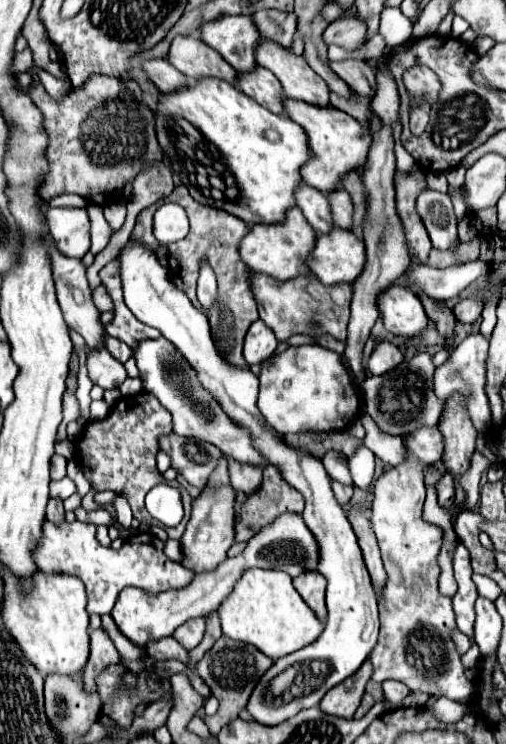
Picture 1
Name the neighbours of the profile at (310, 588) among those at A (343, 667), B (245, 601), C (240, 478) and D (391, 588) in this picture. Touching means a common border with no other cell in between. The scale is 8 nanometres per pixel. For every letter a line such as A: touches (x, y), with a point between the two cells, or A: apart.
A: touches (324, 593)
B: touches (305, 602)
C: apart
D: apart

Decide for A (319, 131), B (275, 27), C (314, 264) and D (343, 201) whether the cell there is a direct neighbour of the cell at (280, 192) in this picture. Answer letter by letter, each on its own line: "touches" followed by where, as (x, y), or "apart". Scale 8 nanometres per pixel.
A: touches (307, 142)
B: apart
C: apart
D: apart

